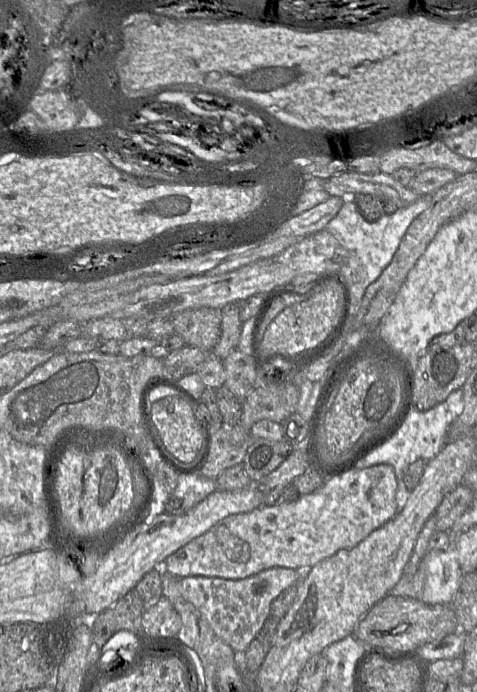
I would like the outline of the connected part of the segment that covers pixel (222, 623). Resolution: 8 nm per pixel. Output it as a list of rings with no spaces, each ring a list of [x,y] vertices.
[[[272,567],[240,580],[184,577],[181,579],[181,592],[204,615],[215,634],[236,654],[243,654],[268,618],[273,600],[301,580],[301,571]]]

